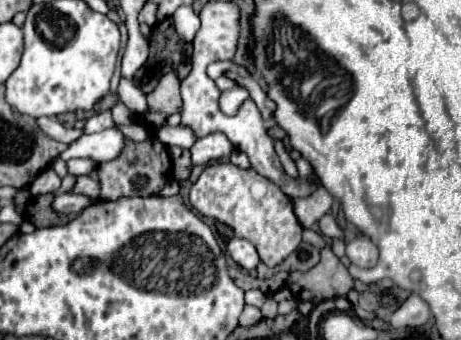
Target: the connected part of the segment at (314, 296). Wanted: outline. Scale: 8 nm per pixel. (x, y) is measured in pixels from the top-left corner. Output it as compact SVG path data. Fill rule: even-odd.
M325 248L321 250L321 262L307 272L291 272L287 286L295 298L317 304L335 296L347 296L353 288L353 278L331 248Z

